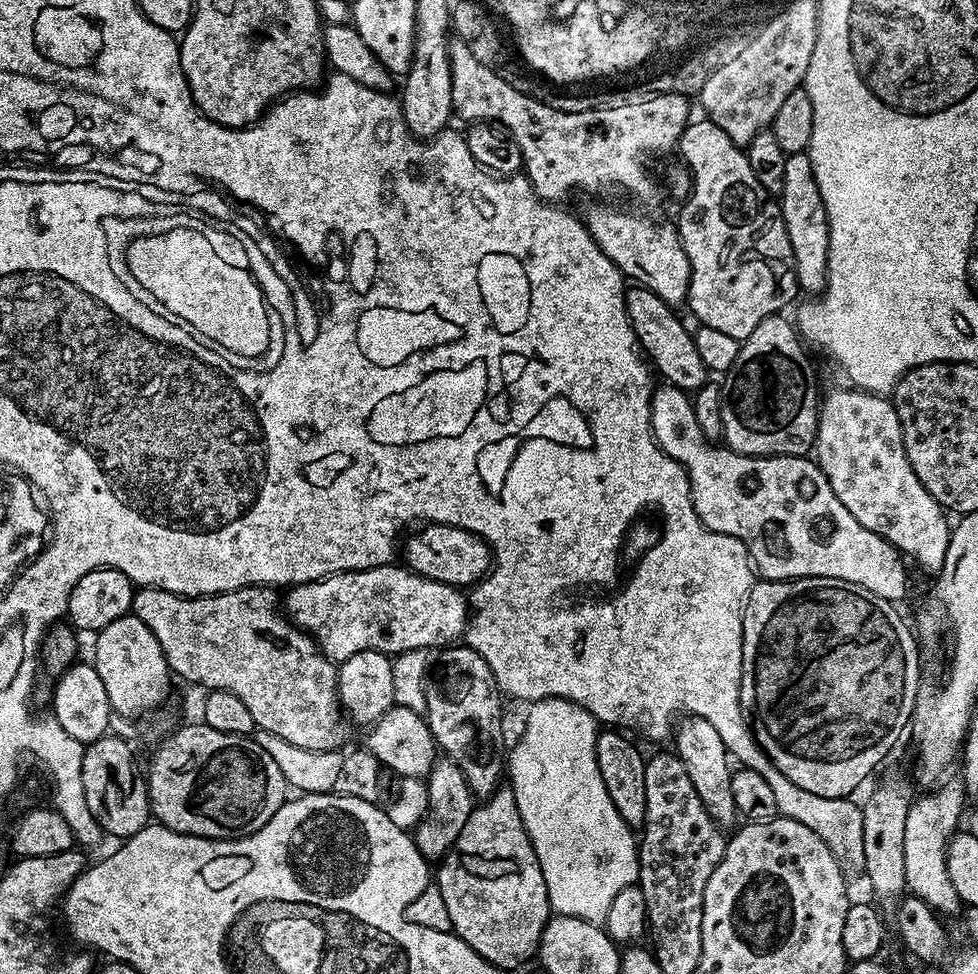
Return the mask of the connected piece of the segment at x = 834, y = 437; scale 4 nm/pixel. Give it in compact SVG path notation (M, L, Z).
M855 386L832 388L823 393L819 401L820 417L816 427L814 459L820 465L822 474L826 474L826 482L830 482L830 490L838 494L838 502L866 526L866 530L874 530L886 542L890 542L897 552L905 557L913 556L929 574L940 571L946 558L950 520L945 509L928 493L926 486L914 474L904 449L902 438L902 422L898 422L896 407L891 399L875 392L861 392Z

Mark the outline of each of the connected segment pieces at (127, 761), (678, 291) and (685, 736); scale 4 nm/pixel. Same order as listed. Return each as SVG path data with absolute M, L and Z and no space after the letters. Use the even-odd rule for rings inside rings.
M111 734L98 738L87 745L82 758L82 790L86 794L86 806L98 822L101 833L119 838L138 834L150 820L148 784L136 769L132 757L133 745L122 737Z
M596 204L588 213L583 213L582 219L596 245L611 255L629 281L649 288L669 306L683 305L687 301L692 267L675 223L658 224L640 212L615 208L612 204Z
M685 715L675 725L675 740L674 751L680 761L686 765L686 774L690 774L690 782L694 782L694 790L698 790L698 798L702 798L702 804L706 806L710 818L714 818L714 822L721 826L732 823L735 825L738 813L734 806L734 794L730 794L730 782L734 768L718 730L714 730L714 726L706 722L706 718Z

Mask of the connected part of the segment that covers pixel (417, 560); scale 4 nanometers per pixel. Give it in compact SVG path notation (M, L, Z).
M425 523L416 530L404 544L403 563L409 572L459 590L471 589L488 575L493 561L492 550L480 536L449 524Z

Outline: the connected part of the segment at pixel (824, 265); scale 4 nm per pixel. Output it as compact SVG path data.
M807 152L786 155L786 174L782 190L778 194L780 213L789 235L796 259L796 282L808 294L816 294L828 283L828 255L830 254L830 226L826 218L826 206L814 178L814 166Z

